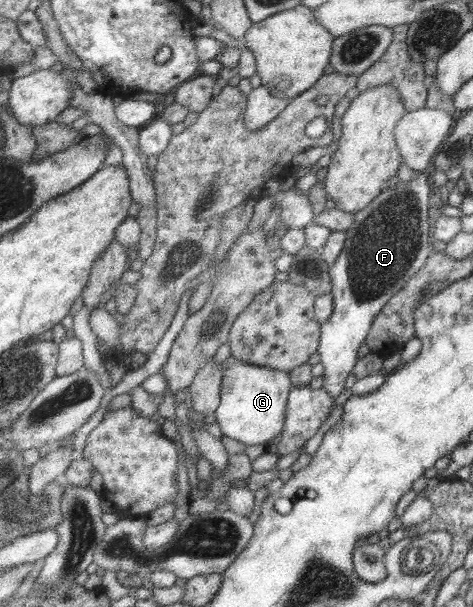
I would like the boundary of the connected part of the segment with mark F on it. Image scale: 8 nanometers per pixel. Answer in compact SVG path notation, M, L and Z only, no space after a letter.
M415 171L415 176L413 178L410 178L409 181L399 181L396 185L386 186L382 189L382 191L365 206L365 208L361 208L359 212L357 212L354 215L353 223L351 223L351 226L347 228L345 231L346 237L345 242L343 245L343 248L341 249L341 252L337 255L337 258L333 261L333 264L331 264L328 268L328 274L330 277L330 284L331 284L331 291L330 296L332 297L332 314L330 315L330 318L326 321L320 324L320 336L318 341L318 348L316 349L316 354L319 355L319 364L323 364L323 382L322 382L322 389L325 390L327 394L329 394L329 397L331 397L333 400L339 396L339 393L343 388L345 388L345 379L349 374L351 374L354 364L357 362L357 350L359 350L359 346L361 346L361 343L366 338L366 335L368 334L371 322L373 321L373 318L379 313L379 310L384 307L384 305L390 301L390 299L393 297L393 294L396 294L404 285L407 280L415 272L419 271L425 264L427 257L431 253L431 238L429 237L429 224L427 223L427 204L429 201L429 185L427 184L427 175L421 172Z

